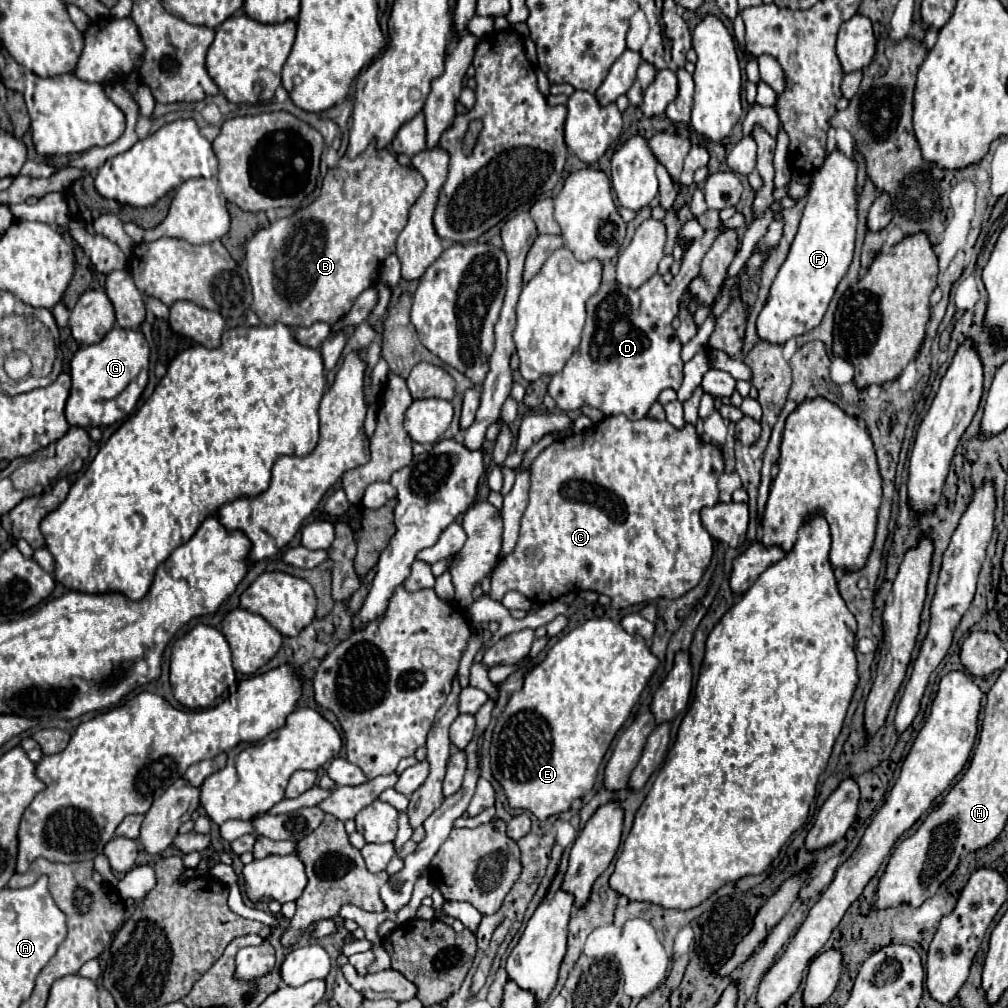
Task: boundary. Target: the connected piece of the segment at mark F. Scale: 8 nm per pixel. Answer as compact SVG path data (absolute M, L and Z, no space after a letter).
M833 151L815 173L791 251L771 285L765 307L757 317L757 335L763 341L783 345L791 337L805 335L821 323L827 305L853 259L857 227L855 173L857 163L841 151Z

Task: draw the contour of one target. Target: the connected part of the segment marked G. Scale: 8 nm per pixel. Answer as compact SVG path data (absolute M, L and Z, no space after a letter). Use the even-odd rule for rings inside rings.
M113 327L101 343L87 345L71 359L71 395L65 405L69 425L83 429L113 425L137 405L149 379L149 345L141 331Z

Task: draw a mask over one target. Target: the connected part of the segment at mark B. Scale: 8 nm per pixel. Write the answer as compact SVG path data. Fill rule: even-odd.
M371 145L353 161L341 157L341 161L325 175L321 195L311 205L299 209L293 217L277 219L247 241L245 263L253 287L251 311L263 325L283 323L287 327L311 327L315 321L329 325L337 323L351 309L357 295L361 295L377 281L379 267L385 257L395 251L397 235L407 225L409 209L421 195L423 187L425 179L413 167L399 165L395 155L391 155L387 149L377 151L375 145ZM363 205L369 205L371 215L369 221L359 223L357 213Z

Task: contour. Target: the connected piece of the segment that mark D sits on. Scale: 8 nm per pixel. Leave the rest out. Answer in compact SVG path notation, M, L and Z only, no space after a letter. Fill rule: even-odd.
M719 227L715 231L705 231L701 239L691 243L679 273L669 285L663 283L661 275L653 275L637 291L615 281L601 285L587 303L587 323L583 327L579 349L565 363L563 371L553 375L549 383L549 395L557 401L561 411L591 405L601 409L607 417L621 413L629 419L643 419L663 389L679 389L683 381L681 343L671 321L679 313L683 291L699 273L703 255L721 231L725 229Z

